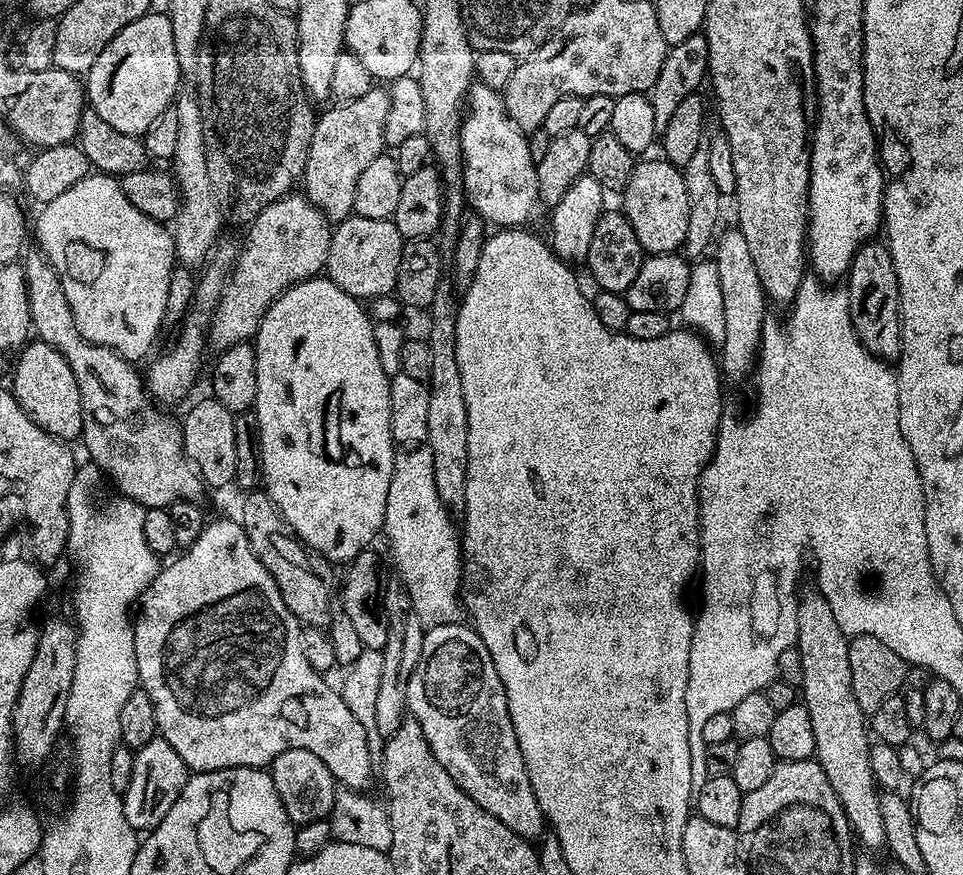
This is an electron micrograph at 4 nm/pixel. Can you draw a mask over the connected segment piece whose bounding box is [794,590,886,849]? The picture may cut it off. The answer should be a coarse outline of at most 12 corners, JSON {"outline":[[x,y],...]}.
{"outline":[[799,597],[799,691],[853,837],[885,847],[848,637]]}

